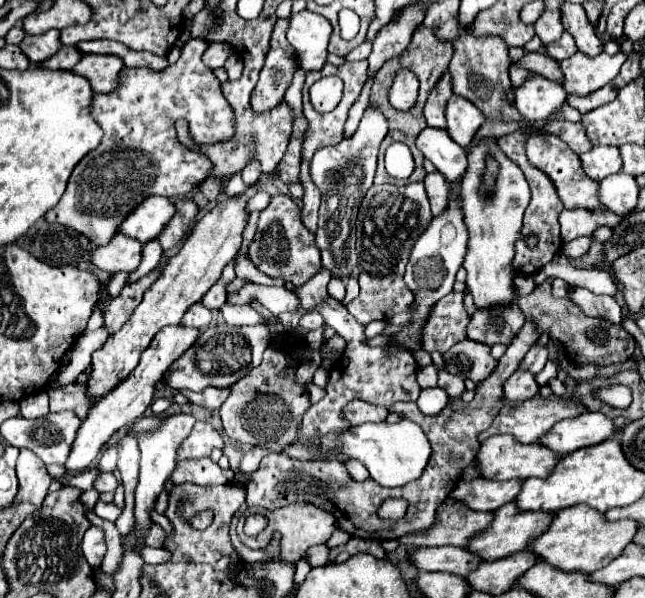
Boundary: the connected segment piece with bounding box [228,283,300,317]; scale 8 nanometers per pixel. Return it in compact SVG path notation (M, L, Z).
M246 283L240 291L228 295L228 301L234 305L248 305L252 299L258 299L276 317L288 311L296 311L300 305L298 295L288 291L286 287L264 287L256 283Z

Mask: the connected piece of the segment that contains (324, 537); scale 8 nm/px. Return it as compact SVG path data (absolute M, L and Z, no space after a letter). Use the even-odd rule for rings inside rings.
M294 503L278 509L278 531L282 537L276 561L298 563L308 547L326 543L334 529L334 517L316 505Z

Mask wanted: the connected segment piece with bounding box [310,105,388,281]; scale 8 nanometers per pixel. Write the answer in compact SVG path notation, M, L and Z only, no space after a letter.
M368 105L360 125L354 135L344 137L338 145L318 149L310 163L310 175L316 187L322 193L320 203L320 221L316 231L316 245L320 245L322 251L322 265L332 275L340 277L342 281L348 279L348 275L356 267L356 215L360 201L364 199L364 193L372 187L374 171L376 171L376 157L378 147L382 139L388 133L388 119L376 105Z

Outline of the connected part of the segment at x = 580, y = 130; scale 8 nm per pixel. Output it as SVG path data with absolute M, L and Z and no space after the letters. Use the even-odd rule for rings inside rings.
M552 121L544 125L542 129L550 129L552 135L560 137L574 153L584 153L592 149L592 141L586 137L586 129L582 123L572 123L572 121Z

